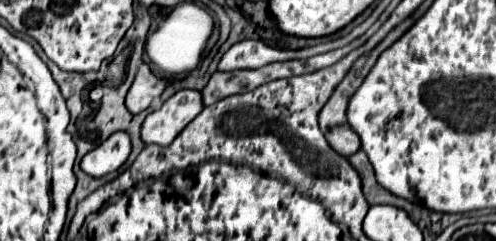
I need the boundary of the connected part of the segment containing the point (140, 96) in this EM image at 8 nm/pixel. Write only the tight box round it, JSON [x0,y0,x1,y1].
[125,62,167,114]

